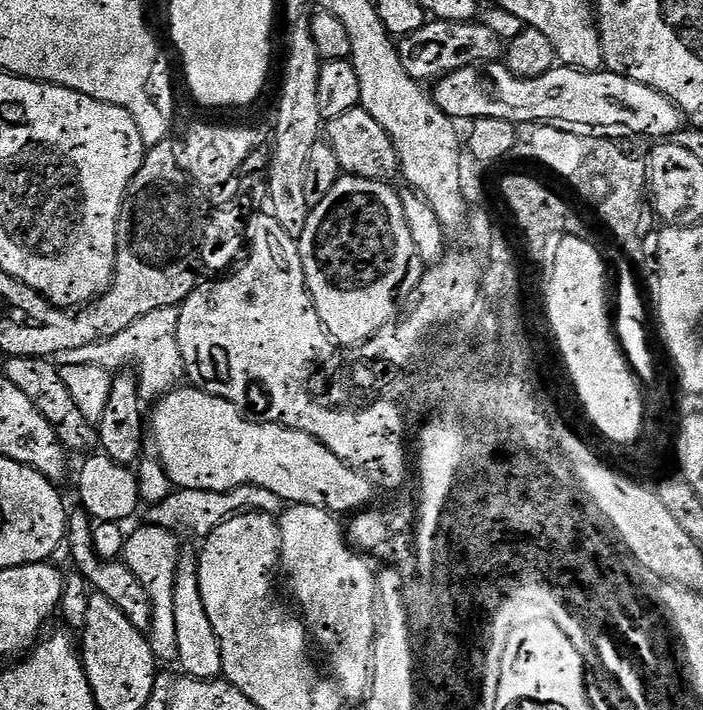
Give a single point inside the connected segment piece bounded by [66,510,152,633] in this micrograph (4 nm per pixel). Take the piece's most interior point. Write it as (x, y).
(111, 578)

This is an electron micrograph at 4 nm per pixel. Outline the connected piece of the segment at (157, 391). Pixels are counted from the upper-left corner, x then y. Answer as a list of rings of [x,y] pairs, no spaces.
[[[162,307],[160,310],[152,310],[113,338],[73,350],[60,350],[52,357],[53,363],[60,368],[66,365],[98,365],[111,372],[125,369],[128,363],[138,363],[141,401],[155,401],[181,383],[186,376],[185,362],[178,347],[179,317],[179,307]]]

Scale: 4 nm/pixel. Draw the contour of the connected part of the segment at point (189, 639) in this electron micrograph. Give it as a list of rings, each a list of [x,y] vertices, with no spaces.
[[[188,550],[181,551],[180,561],[176,567],[174,582],[174,619],[178,634],[178,664],[184,667],[184,676],[194,676],[199,680],[215,680],[224,671],[222,666],[222,646],[214,626],[210,626],[210,617],[206,615],[206,606],[202,606],[202,590],[198,570],[199,559]]]

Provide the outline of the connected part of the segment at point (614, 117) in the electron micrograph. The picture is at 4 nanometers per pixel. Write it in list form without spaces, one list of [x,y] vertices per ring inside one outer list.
[[[485,62],[470,64],[465,68],[454,70],[435,81],[430,95],[436,105],[457,122],[471,122],[482,118],[502,118],[517,126],[535,126],[537,124],[554,124],[557,126],[579,126],[584,130],[608,130],[604,128],[633,128],[644,136],[672,138],[680,127],[685,127],[684,114],[674,101],[666,98],[658,90],[645,84],[634,82],[625,76],[619,76],[607,70],[583,72],[581,68],[555,66],[540,77],[516,76],[504,62]]]

